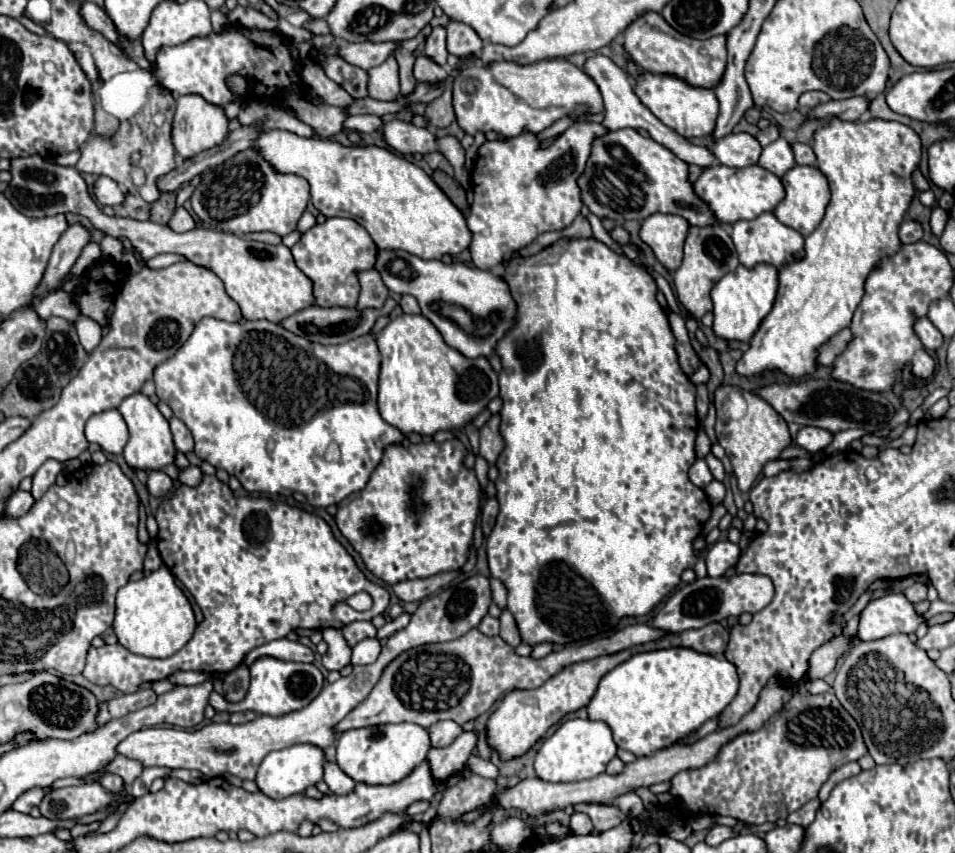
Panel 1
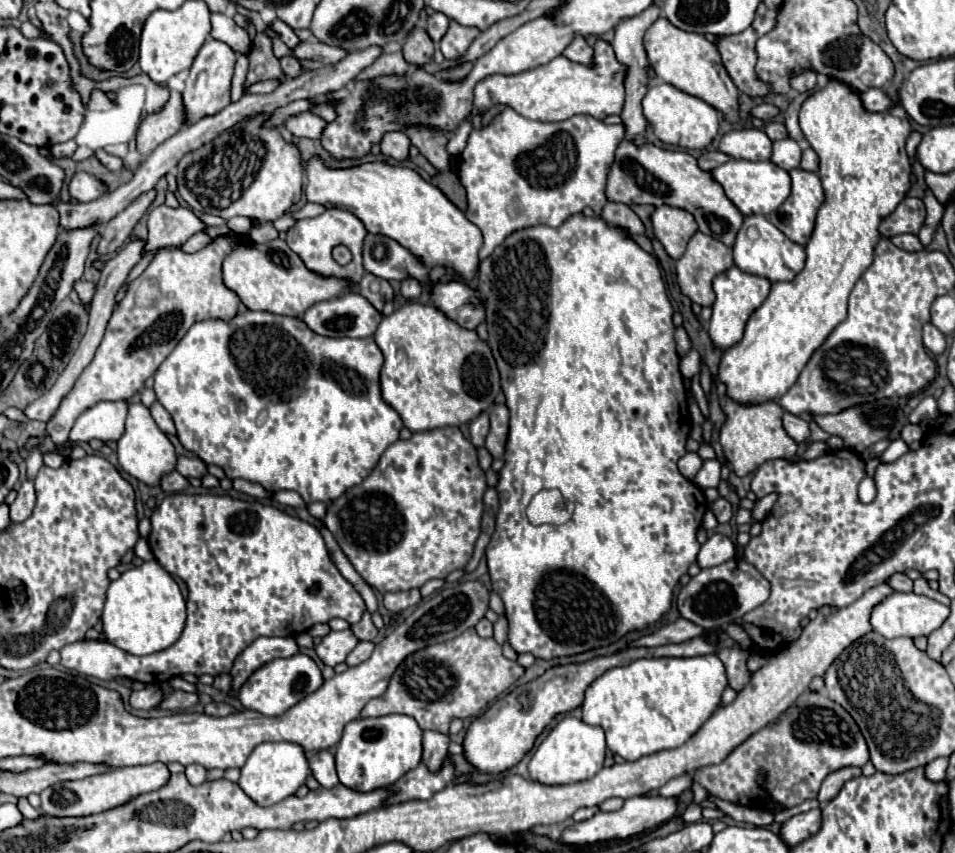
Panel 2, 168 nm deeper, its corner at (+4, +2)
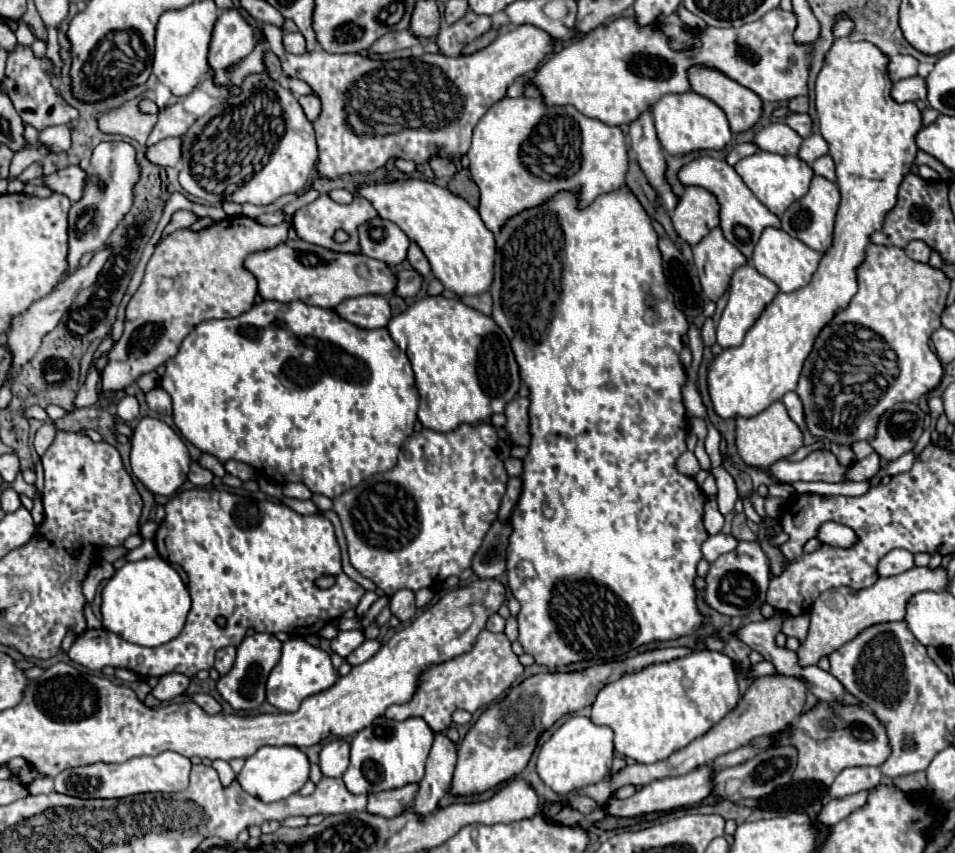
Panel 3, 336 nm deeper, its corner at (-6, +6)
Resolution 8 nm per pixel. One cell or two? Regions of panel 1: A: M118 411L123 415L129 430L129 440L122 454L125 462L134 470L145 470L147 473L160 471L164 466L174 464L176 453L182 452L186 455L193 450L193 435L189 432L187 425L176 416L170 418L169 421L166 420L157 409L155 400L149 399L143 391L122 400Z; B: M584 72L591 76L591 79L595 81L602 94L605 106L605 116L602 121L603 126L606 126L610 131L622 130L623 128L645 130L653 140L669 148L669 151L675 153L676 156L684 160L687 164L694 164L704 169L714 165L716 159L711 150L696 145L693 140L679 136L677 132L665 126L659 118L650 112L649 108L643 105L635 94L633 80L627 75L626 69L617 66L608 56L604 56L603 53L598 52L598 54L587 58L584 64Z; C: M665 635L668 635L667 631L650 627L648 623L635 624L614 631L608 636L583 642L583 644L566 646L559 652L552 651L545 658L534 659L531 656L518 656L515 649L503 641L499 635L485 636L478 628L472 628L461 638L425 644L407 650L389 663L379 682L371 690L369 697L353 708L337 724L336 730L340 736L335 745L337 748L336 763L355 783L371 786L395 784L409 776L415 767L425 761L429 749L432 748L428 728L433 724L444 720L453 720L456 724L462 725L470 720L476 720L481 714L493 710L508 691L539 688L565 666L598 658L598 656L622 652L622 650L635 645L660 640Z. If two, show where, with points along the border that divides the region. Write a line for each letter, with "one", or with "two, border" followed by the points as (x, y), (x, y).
A: two, border (169, 421), (168, 425), (172, 441), (178, 451)
B: one
C: two, border (427, 729), (418, 723), (399, 721), (351, 728), (340, 733)

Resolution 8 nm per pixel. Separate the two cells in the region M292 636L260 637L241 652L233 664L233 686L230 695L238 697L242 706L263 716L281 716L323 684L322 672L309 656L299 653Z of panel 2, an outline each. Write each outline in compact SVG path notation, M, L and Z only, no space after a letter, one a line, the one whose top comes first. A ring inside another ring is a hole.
M292 636L260 637L241 652L233 664L231 673L233 686L230 695L237 697L241 685L249 679L254 670L277 658L292 658L299 653L299 646Z
M297 653L292 658L271 660L254 670L241 685L237 693L238 700L245 709L255 710L263 716L281 716L323 684L324 679L319 669L316 662L303 653Z

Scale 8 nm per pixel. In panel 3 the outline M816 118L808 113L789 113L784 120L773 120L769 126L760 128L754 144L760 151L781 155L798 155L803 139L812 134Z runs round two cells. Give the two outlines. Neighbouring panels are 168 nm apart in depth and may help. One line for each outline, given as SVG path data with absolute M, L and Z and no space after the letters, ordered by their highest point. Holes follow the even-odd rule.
M789 113L784 120L787 126L795 130L803 139L812 134L811 128L816 123L816 118L809 116L808 113Z
M773 120L769 126L760 128L754 139L760 151L790 156L798 155L803 142L803 137L787 126L785 120Z

